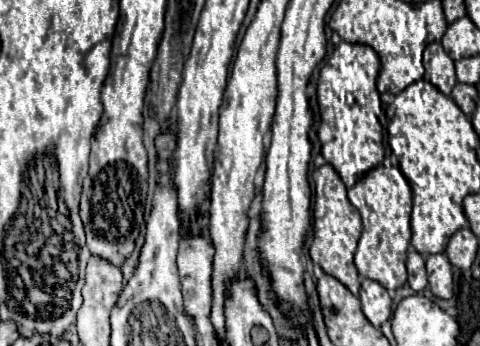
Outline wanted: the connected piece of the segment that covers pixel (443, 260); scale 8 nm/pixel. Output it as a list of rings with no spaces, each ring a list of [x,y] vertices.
[[[446,254],[426,256],[428,286],[436,298],[452,298],[452,268]]]

